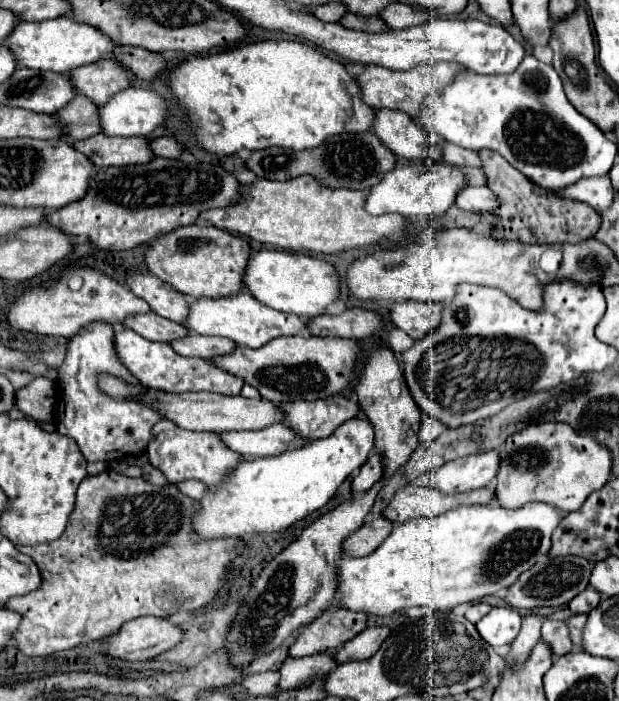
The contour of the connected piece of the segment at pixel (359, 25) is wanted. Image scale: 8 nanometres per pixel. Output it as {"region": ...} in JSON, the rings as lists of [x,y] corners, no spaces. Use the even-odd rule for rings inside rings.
{"region":[[[347,12],[341,20],[339,20],[341,26],[345,28],[351,28],[351,30],[361,30],[361,32],[383,32],[383,30],[389,30],[385,26],[385,22],[377,16],[357,16],[357,14],[351,14]]]}

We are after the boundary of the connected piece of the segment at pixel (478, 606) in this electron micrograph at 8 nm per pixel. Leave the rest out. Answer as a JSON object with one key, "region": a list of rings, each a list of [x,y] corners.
{"region":[[[475,602],[469,610],[467,610],[467,614],[465,614],[465,618],[469,620],[469,622],[473,622],[473,624],[477,624],[489,610],[491,610],[493,606],[489,606],[489,604],[485,604],[485,602]]]}

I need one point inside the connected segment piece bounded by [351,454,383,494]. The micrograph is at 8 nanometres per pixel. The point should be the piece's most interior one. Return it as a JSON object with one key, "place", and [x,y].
{"place":[372,471]}

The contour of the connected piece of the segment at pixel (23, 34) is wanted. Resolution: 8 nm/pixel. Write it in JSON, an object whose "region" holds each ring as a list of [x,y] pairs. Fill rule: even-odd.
{"region":[[[65,16],[41,22],[19,22],[3,44],[7,44],[7,48],[15,54],[19,68],[35,68],[43,72],[53,70],[59,74],[67,74],[73,68],[97,62],[113,50],[113,42],[99,30],[95,30],[93,26],[73,22]]]}

